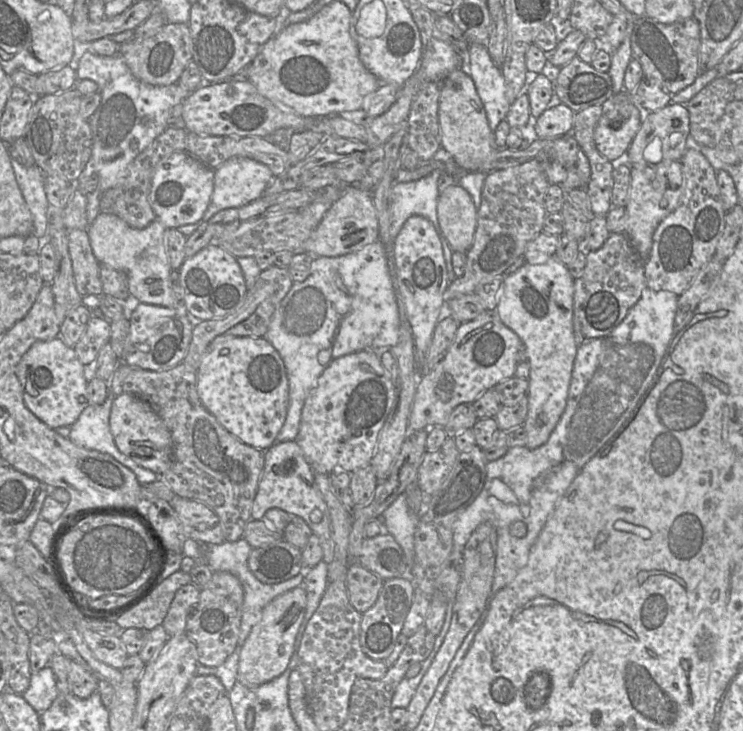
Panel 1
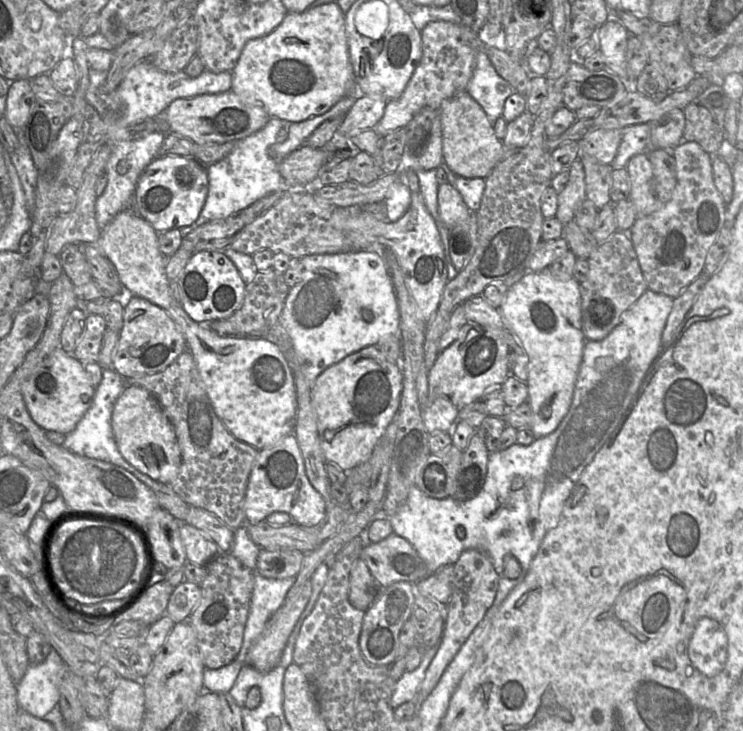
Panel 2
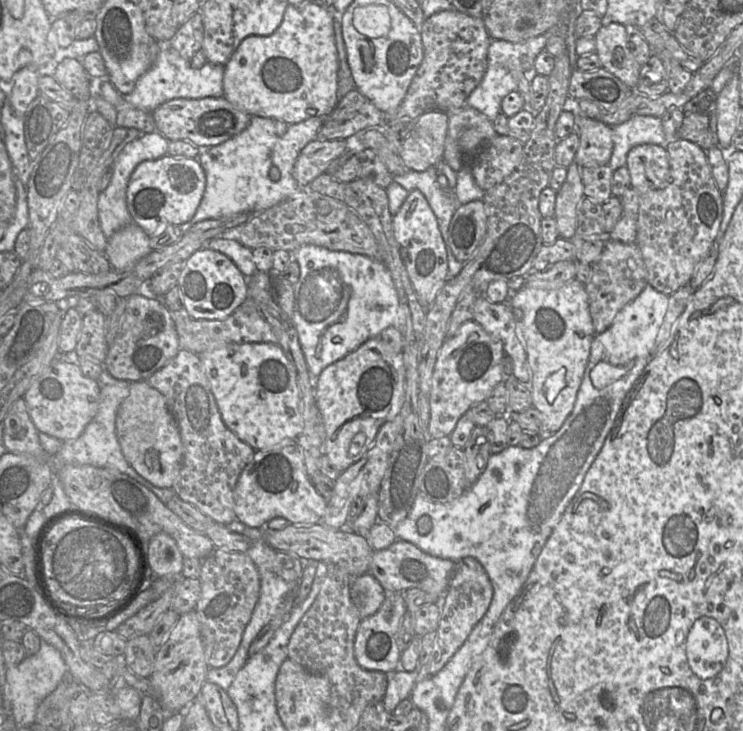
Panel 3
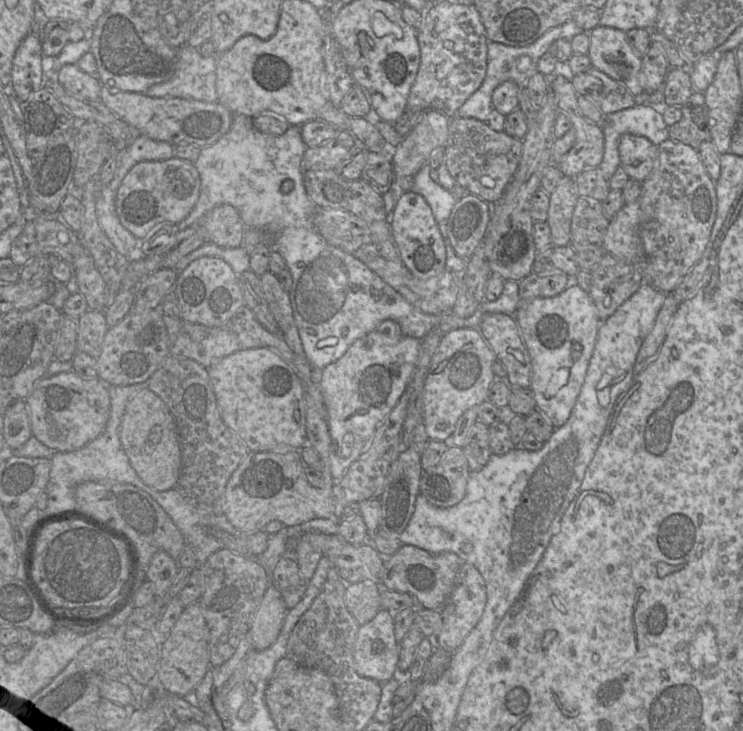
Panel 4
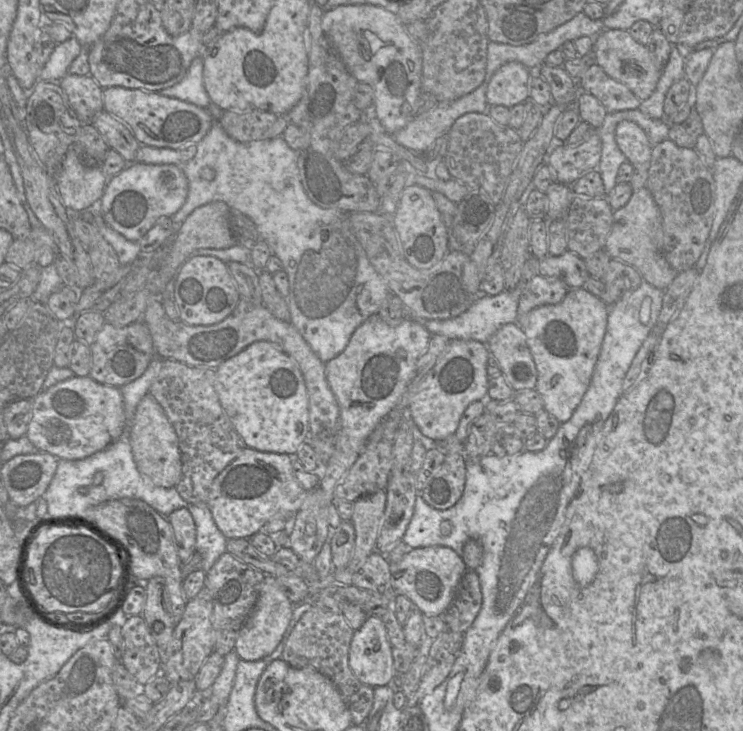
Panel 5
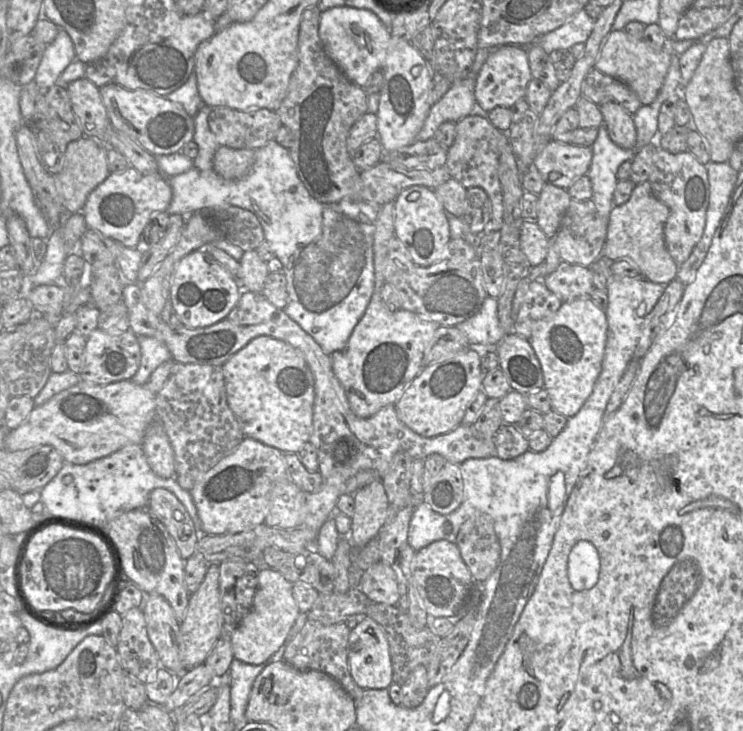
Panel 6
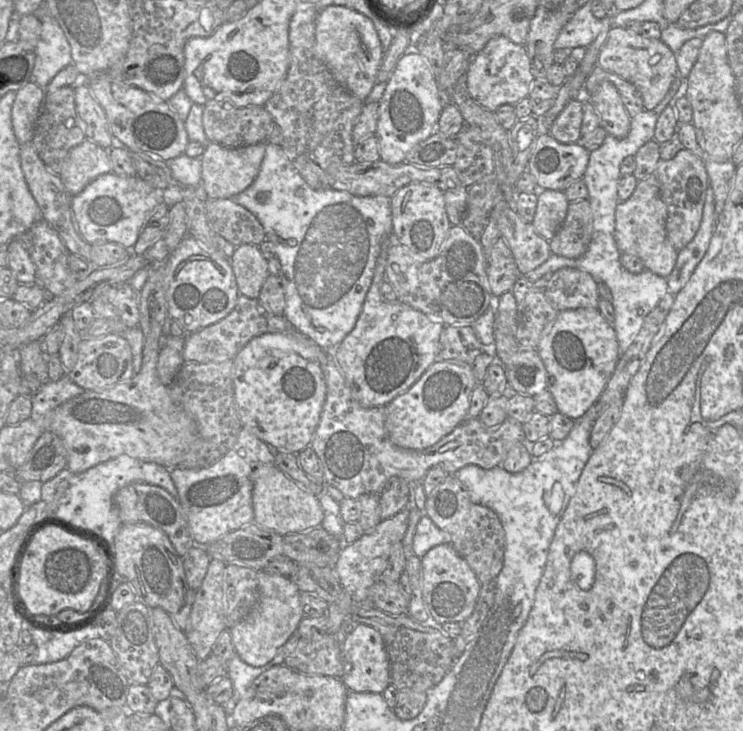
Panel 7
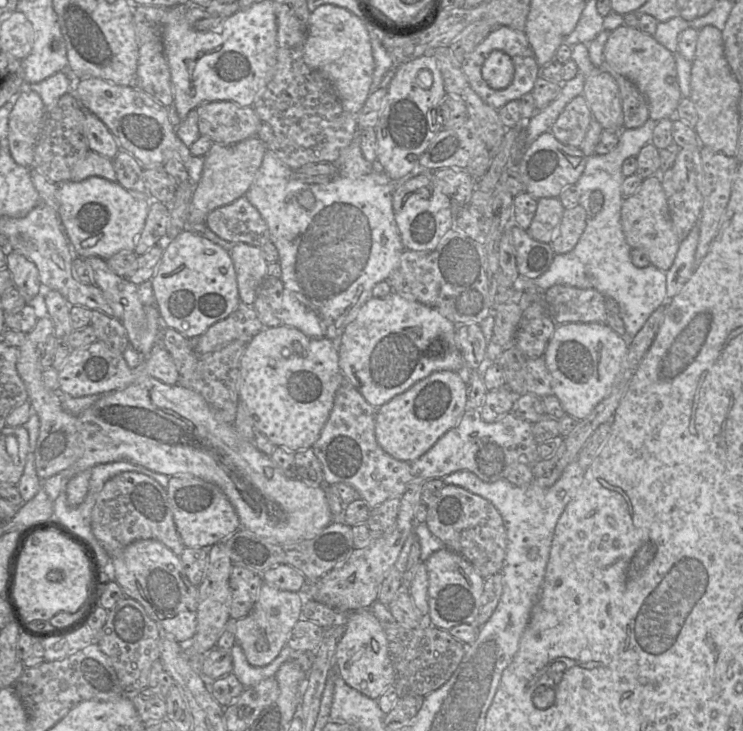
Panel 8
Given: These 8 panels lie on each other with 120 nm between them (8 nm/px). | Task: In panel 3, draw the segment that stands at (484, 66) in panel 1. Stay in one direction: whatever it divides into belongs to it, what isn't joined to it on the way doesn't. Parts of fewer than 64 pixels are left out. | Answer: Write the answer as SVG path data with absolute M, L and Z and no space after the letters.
M553 27L545 33L530 38L524 42L513 43L505 40L491 40L488 48L488 63L486 72L466 100L469 105L493 122L496 116L501 112L501 102L503 98L512 91L517 91L519 73L533 72L534 61L539 53L545 50L546 42L552 35L556 34L556 27Z

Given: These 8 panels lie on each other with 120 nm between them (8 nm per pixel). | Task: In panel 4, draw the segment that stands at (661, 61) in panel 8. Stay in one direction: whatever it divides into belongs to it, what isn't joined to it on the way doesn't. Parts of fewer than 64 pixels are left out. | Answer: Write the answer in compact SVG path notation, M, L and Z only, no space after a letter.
M600 25L589 33L587 55L592 66L623 84L634 97L645 99L640 83L643 56L631 46L626 33Z

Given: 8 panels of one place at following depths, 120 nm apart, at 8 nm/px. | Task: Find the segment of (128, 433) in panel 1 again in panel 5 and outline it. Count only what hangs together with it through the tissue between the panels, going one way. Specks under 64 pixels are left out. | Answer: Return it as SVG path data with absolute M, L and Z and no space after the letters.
M150 393L136 407L129 440L138 470L159 487L175 487L181 478L182 467L177 434L163 408Z

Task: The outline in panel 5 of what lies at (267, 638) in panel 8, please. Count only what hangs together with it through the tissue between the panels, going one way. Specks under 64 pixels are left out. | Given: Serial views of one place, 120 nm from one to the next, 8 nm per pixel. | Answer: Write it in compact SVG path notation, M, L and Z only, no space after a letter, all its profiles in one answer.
M265 575L256 604L236 638L234 651L245 661L257 661L270 655L280 643L292 618L294 604L281 590L276 578Z

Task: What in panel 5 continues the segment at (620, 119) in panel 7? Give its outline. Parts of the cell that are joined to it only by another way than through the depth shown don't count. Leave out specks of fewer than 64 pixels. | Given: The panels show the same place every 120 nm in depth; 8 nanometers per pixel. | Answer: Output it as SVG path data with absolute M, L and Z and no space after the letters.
M621 121L615 130L615 140L632 165L649 165L653 145L644 130L634 122Z

